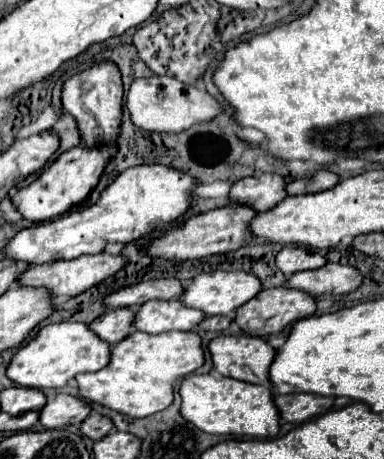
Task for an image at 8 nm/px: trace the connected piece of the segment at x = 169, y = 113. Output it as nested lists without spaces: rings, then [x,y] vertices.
[[[150,76],[134,80],[126,94],[126,106],[132,114],[132,122],[140,130],[148,132],[182,132],[194,124],[214,120],[222,114],[222,102],[214,100],[214,96],[210,96],[206,90],[182,84],[168,76]]]

